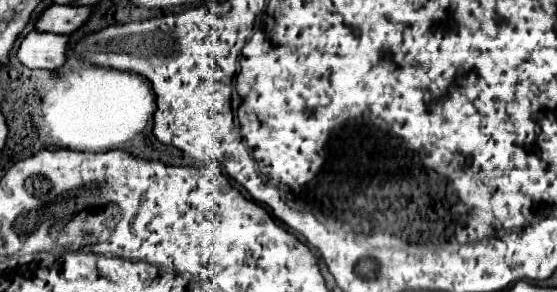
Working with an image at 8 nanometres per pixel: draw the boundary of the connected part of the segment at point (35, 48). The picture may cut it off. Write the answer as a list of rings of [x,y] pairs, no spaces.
[[[30,32],[24,36],[16,56],[26,68],[54,70],[62,66],[66,58],[66,44],[68,44],[68,36],[58,36],[48,32]]]

